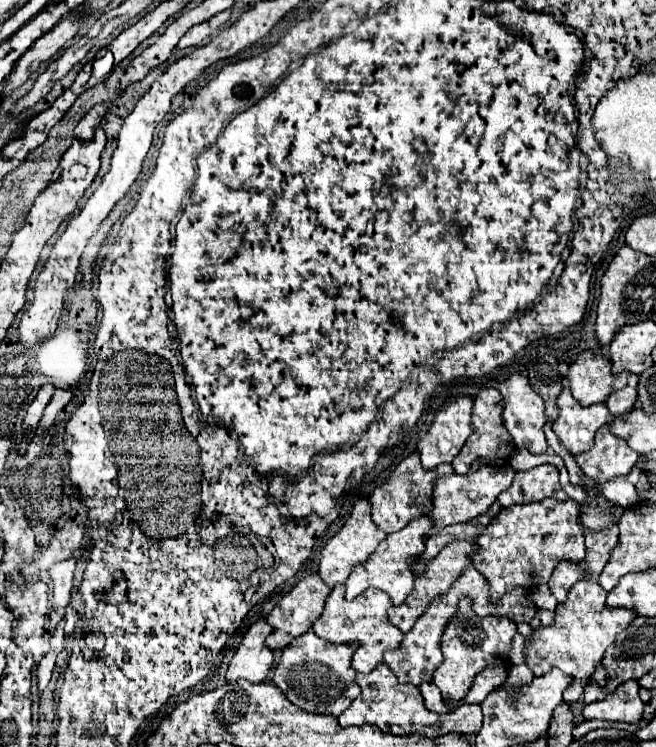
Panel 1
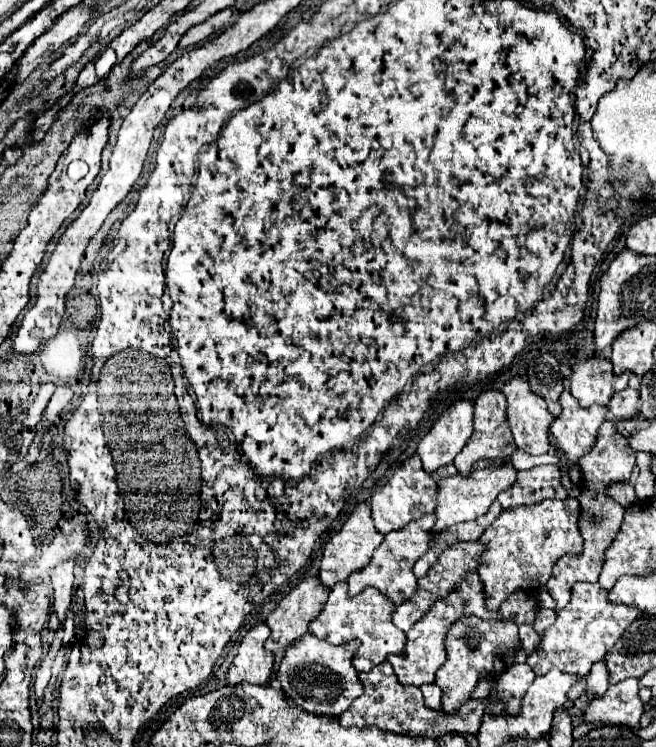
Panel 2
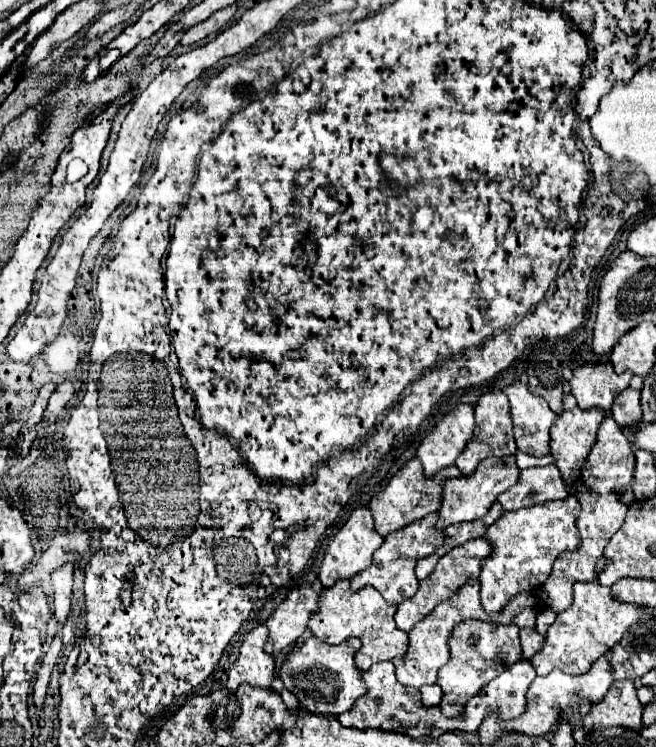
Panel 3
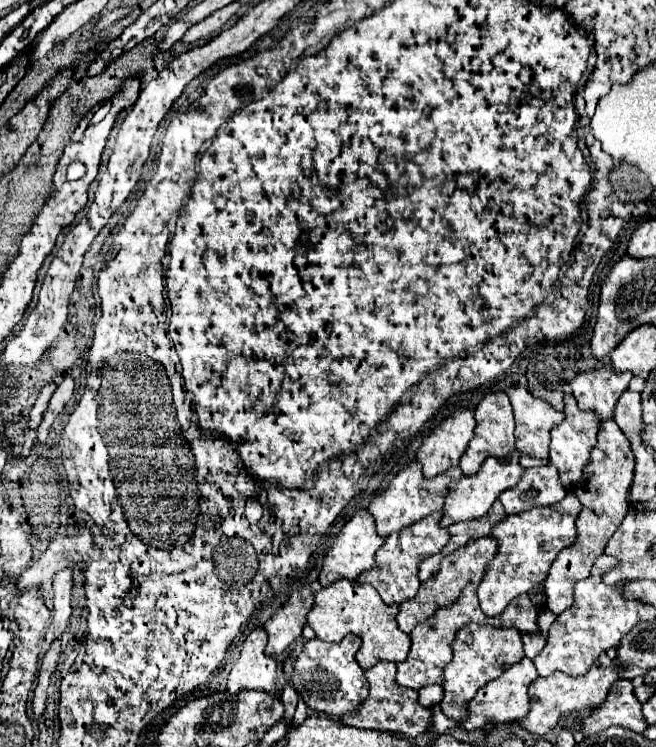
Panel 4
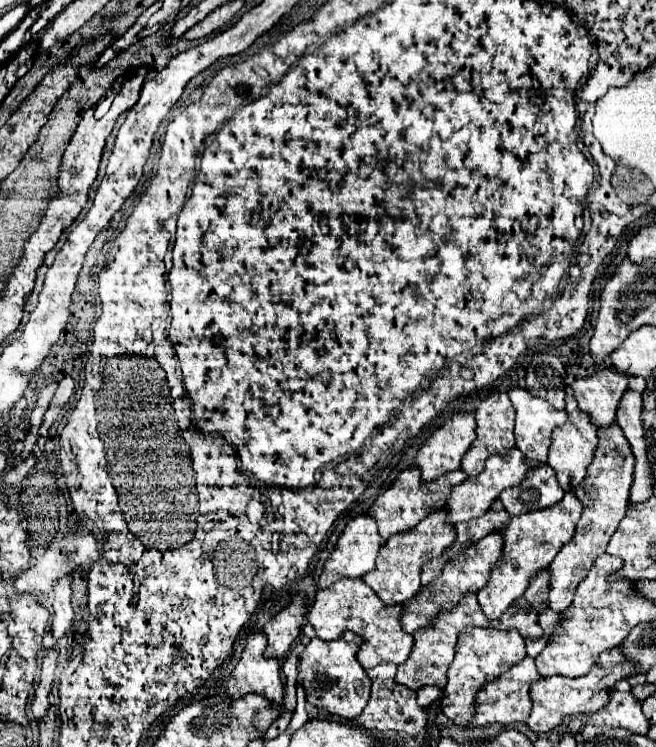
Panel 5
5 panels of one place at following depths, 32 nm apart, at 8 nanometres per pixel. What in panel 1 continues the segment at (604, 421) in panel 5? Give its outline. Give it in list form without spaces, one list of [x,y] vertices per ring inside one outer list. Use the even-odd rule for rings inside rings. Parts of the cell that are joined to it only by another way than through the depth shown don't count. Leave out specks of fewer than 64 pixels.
[[[584,350],[568,368],[568,382],[574,398],[582,406],[606,402],[612,390],[626,386],[628,372],[612,374],[612,364],[606,354]]]

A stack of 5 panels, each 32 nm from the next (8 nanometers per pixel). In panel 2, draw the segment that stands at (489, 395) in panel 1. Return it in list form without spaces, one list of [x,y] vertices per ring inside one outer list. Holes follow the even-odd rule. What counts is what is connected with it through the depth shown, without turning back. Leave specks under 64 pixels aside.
[[[486,390],[474,402],[474,432],[468,444],[462,448],[460,456],[456,456],[454,466],[460,474],[468,476],[472,472],[474,462],[482,458],[508,458],[516,452],[516,444],[512,440],[512,432],[506,420],[506,398],[500,390]]]

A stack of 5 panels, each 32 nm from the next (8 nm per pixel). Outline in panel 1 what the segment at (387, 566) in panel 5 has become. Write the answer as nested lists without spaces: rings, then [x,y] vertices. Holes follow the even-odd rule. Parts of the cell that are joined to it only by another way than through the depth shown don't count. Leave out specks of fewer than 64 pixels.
[[[426,516],[412,520],[412,524],[404,526],[400,532],[392,532],[388,534],[372,552],[372,556],[368,556],[368,560],[364,564],[360,564],[360,568],[352,570],[352,574],[346,580],[346,598],[352,600],[358,594],[362,594],[366,588],[376,586],[380,590],[384,590],[394,606],[400,606],[406,596],[412,592],[412,556],[420,556],[424,552],[424,540],[426,540],[426,528],[430,528],[430,520]]]

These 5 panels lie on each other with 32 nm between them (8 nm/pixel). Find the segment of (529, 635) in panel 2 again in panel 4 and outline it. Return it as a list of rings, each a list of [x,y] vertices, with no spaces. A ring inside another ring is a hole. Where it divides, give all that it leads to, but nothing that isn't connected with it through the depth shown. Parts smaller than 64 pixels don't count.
[[[522,634],[525,657],[535,658],[546,645],[546,639],[542,635]]]

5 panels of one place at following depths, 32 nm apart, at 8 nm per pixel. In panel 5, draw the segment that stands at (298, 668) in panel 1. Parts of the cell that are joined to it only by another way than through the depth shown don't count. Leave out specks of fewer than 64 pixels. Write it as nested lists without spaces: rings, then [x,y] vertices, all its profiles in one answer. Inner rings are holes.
[[[346,632],[340,640],[324,642],[320,638],[312,638],[298,662],[296,684],[300,684],[306,692],[306,702],[314,708],[324,708],[326,712],[340,718],[356,718],[364,710],[370,698],[370,682],[364,668],[356,660],[356,652],[362,646],[362,638],[354,632]]]

